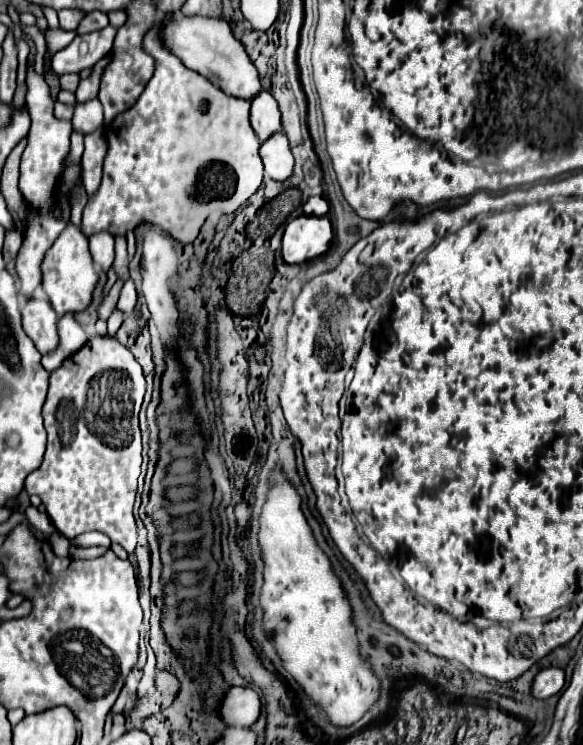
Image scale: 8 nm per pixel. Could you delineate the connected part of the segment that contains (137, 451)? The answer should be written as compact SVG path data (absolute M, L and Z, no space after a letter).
M99 337L99 339L87 339L87 343L71 357L67 357L61 367L57 367L55 371L51 371L49 375L49 393L47 393L47 401L43 405L43 419L45 419L45 429L47 429L47 451L45 451L45 459L43 463L27 475L25 479L25 491L31 495L39 495L41 501L47 507L47 515L53 521L55 529L59 533L85 533L85 531L101 531L105 535L111 537L111 541L121 543L125 547L127 553L133 553L135 545L137 545L137 525L135 525L135 517L133 517L133 503L135 503L135 493L137 493L137 477L141 473L141 429L139 429L139 409L143 403L143 395L145 395L145 377L143 377L143 369L141 365L135 361L133 353L119 343L117 337Z

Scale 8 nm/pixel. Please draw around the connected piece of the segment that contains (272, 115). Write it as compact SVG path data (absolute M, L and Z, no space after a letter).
M259 91L255 95L255 99L251 99L249 115L251 115L251 127L253 127L255 135L259 135L259 141L267 139L267 135L271 135L271 131L281 129L281 113L279 113L277 101L267 91Z

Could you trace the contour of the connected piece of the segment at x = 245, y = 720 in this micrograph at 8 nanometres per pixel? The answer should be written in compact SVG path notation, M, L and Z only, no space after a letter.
M229 687L217 707L227 727L251 727L261 711L259 695L251 687Z

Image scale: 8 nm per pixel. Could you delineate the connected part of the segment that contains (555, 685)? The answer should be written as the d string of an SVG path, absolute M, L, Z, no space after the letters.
M547 667L541 669L535 677L533 677L533 685L531 685L531 695L535 699L547 699L555 693L561 691L565 683L565 673L559 667Z

